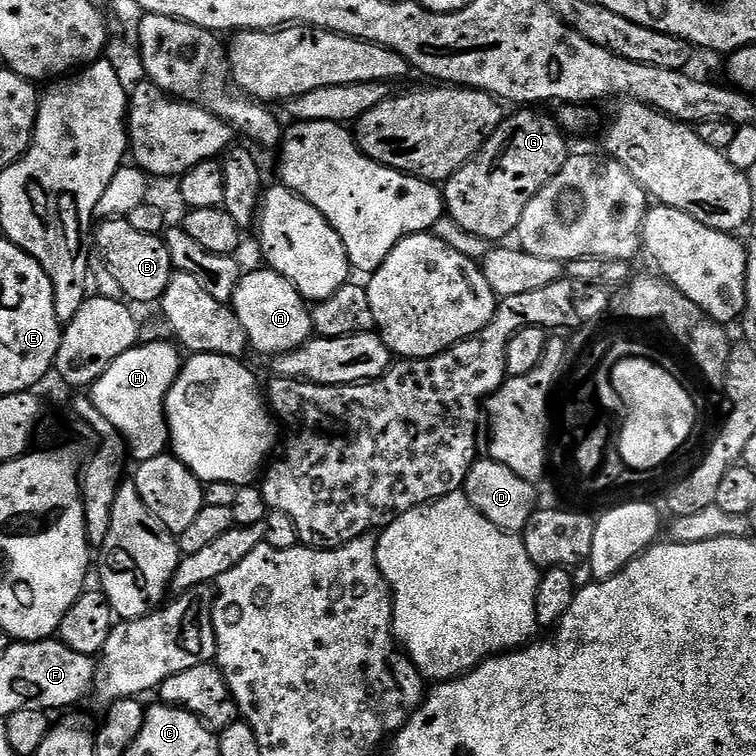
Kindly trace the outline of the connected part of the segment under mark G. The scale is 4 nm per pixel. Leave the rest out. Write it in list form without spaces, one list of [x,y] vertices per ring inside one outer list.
[[[524,106],[513,114],[505,115],[504,121],[494,130],[492,137],[484,143],[480,151],[472,159],[467,160],[453,176],[442,184],[442,195],[446,214],[458,222],[470,234],[478,234],[478,238],[489,242],[504,242],[507,236],[515,233],[518,222],[522,222],[522,214],[526,206],[562,170],[562,166],[568,161],[570,149],[564,139],[565,133],[551,115],[544,110],[533,110]]]

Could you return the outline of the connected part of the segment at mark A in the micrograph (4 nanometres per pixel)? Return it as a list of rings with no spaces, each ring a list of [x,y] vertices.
[[[260,266],[257,272],[245,271],[241,275],[230,307],[238,322],[242,322],[242,330],[246,330],[249,345],[267,358],[286,354],[313,339],[309,301],[289,280],[282,278],[282,274],[273,272],[267,266]]]

